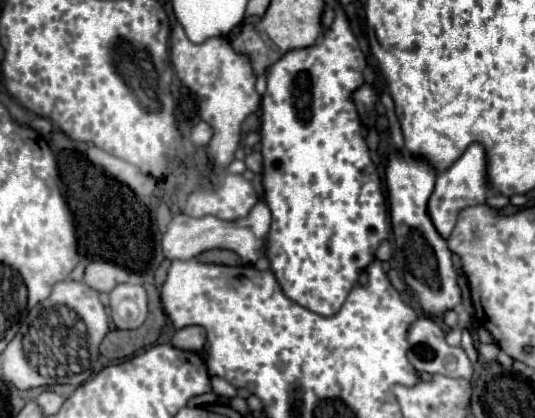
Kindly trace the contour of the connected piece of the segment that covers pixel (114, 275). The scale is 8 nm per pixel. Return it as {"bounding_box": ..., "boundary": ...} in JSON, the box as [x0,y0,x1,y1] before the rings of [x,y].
{"bounding_box":[84,260,128,292],"boundary":[[[92,260],[86,264],[84,270],[84,284],[88,284],[90,288],[98,290],[98,292],[110,292],[114,290],[114,286],[128,282],[128,272],[124,268],[118,268],[110,262],[102,262],[102,260]]]}

